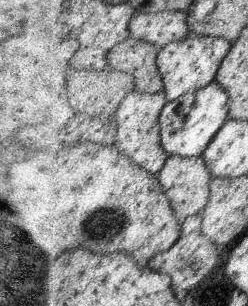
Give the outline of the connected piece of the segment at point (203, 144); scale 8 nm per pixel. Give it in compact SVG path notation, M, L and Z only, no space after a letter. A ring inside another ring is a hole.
M216 80L206 88L190 91L182 98L167 104L161 116L163 145L169 155L202 157L230 118L230 93Z

